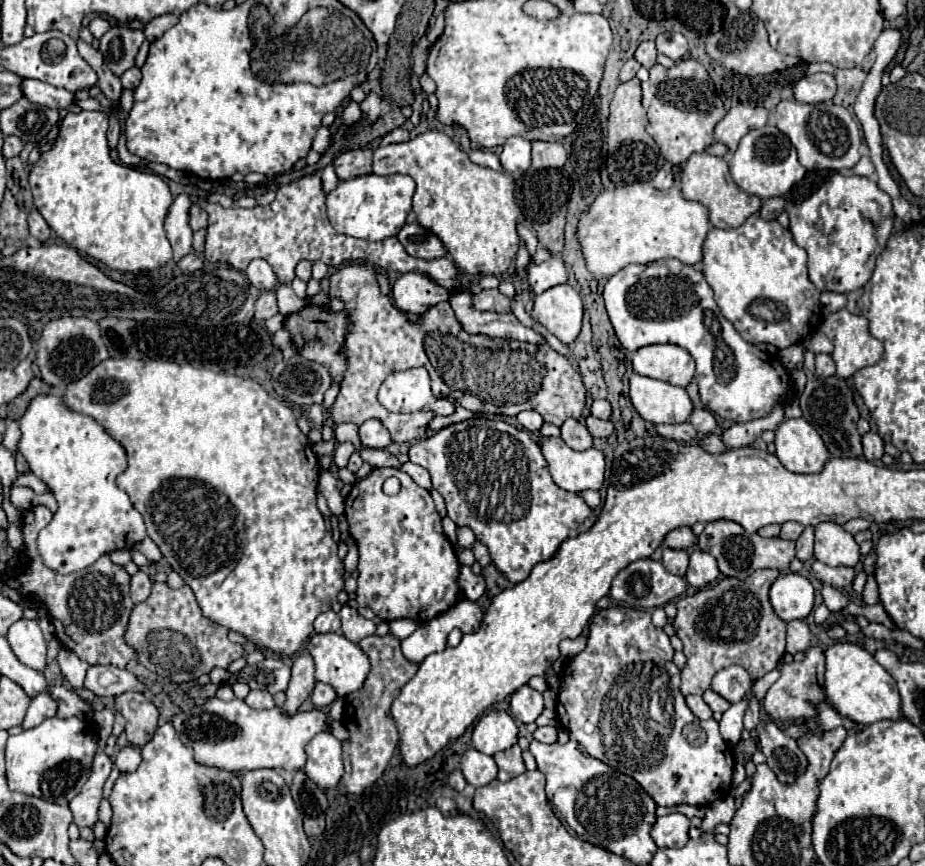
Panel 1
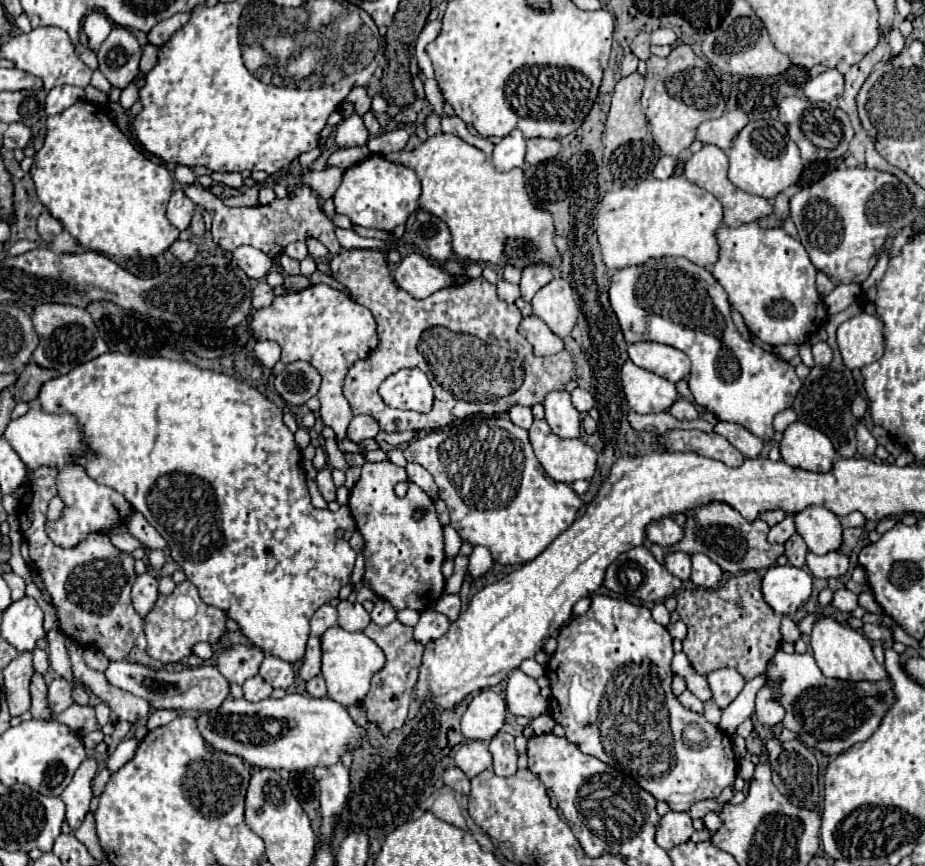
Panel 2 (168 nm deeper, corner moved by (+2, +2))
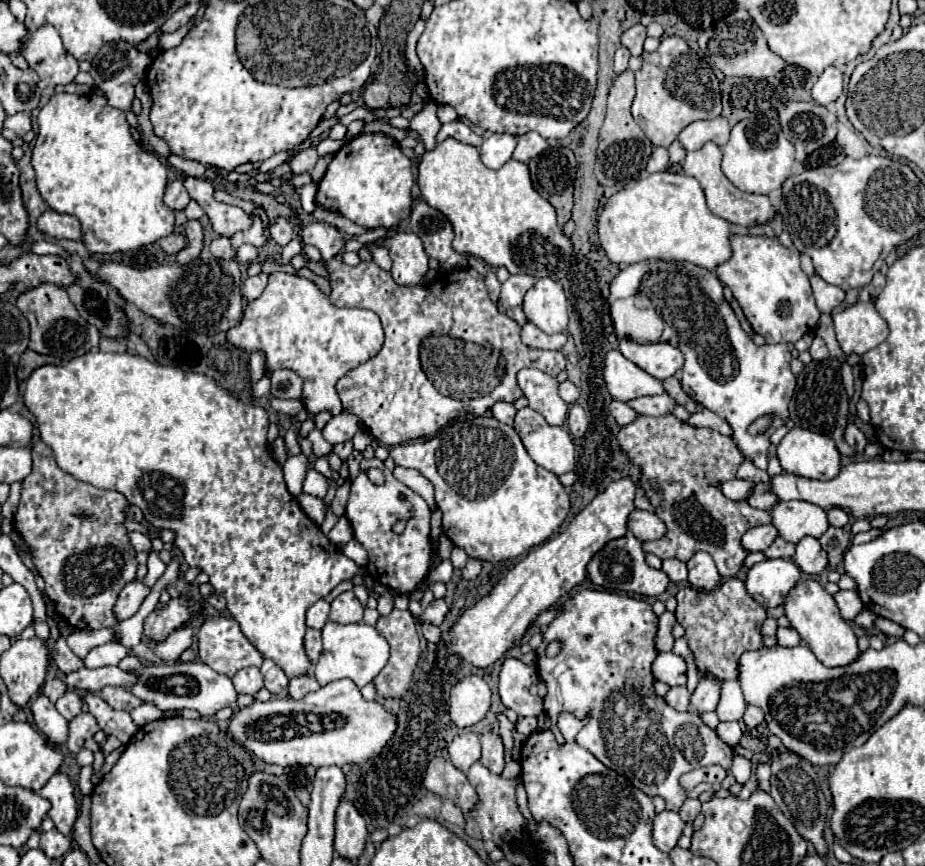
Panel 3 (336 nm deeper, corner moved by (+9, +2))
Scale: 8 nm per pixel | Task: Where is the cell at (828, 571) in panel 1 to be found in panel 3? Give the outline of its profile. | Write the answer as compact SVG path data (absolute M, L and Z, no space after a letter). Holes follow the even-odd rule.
M806 536L804 540L800 540L796 544L794 562L800 566L802 572L806 572L810 576L816 576L816 574L820 574L828 566L828 556L820 548L820 542L816 538Z

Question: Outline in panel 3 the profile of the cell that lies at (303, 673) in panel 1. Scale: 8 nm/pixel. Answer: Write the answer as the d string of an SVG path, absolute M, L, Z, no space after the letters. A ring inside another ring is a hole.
M306 630L304 636L304 648L306 648L306 656L310 658L312 664L318 662L318 656L322 652L322 640L320 640L320 630Z

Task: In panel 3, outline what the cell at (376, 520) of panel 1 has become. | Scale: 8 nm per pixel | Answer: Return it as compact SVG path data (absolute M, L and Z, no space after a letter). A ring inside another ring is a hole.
M362 460L360 474L352 482L350 498L346 504L346 518L350 520L354 538L366 548L368 564L366 572L374 582L396 590L400 596L410 596L418 590L418 586L426 580L430 570L432 558L432 544L430 544L430 506L424 502L420 494L410 490L406 484L394 478L392 470L384 466L382 460ZM376 466L384 472L384 484L372 484L366 476L366 470ZM398 520L406 520L406 528L402 534L396 534L392 526Z

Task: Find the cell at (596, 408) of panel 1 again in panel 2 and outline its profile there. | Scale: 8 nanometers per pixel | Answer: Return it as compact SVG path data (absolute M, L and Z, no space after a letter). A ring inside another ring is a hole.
M575 388L571 392L571 398L573 398L573 406L581 412L581 414L587 414L591 408L593 408L593 396L583 390L583 388Z

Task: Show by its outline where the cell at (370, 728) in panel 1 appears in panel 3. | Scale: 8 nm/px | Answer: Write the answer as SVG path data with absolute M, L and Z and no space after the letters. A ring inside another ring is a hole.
M392 610L390 616L380 616L374 628L390 644L390 660L384 666L384 670L372 680L372 684L376 688L378 698L400 700L408 692L412 672L416 670L416 664L418 664L418 658L420 658L420 638L418 638L416 618L412 618L412 614L408 610Z

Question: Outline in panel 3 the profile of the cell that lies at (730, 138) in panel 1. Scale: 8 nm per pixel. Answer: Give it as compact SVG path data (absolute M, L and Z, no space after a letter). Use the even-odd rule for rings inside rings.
M718 116L712 120L696 120L680 132L678 140L686 150L696 150L704 142L714 142L718 146L724 146L730 138L730 130L732 126L724 116Z

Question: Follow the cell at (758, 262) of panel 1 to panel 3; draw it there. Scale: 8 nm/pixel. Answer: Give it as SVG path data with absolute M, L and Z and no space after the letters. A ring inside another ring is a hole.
M732 234L730 246L732 256L716 266L716 274L732 290L756 334L768 344L796 342L818 326L820 310L814 302L810 280L800 268L800 252L796 248L782 246L778 238L748 234Z

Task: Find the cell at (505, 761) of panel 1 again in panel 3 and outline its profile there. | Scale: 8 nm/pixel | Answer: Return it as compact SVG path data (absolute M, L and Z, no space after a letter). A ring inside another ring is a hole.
M484 734L480 736L482 742L482 758L480 762L494 774L504 770L504 744L500 734Z

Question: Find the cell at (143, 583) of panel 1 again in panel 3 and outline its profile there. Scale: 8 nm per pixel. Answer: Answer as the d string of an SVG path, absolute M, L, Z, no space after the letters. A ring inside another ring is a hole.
M132 580L130 584L126 584L116 602L116 616L120 616L120 620L132 618L138 612L144 598L150 594L150 590L152 588L146 586L142 580Z

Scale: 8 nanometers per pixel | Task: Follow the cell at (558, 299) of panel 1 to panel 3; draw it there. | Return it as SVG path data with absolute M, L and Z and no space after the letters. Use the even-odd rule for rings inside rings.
M540 278L524 296L524 314L546 334L564 332L568 326L568 300L564 288L552 278Z

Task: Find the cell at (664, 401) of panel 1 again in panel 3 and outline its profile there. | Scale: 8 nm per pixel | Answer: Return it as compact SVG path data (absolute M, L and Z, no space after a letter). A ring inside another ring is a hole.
M618 350L608 352L604 360L604 380L612 398L620 402L664 394L660 380L656 380L642 368L630 364L630 360L626 360Z

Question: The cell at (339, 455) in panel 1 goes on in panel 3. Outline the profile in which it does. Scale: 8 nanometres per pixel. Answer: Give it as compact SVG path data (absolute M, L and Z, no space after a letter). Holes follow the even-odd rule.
M278 272L268 280L262 296L244 308L244 318L228 330L228 340L246 350L266 352L270 370L290 368L304 378L302 402L308 412L342 412L336 382L358 364L370 360L384 342L380 318L366 308L338 308L306 278Z

